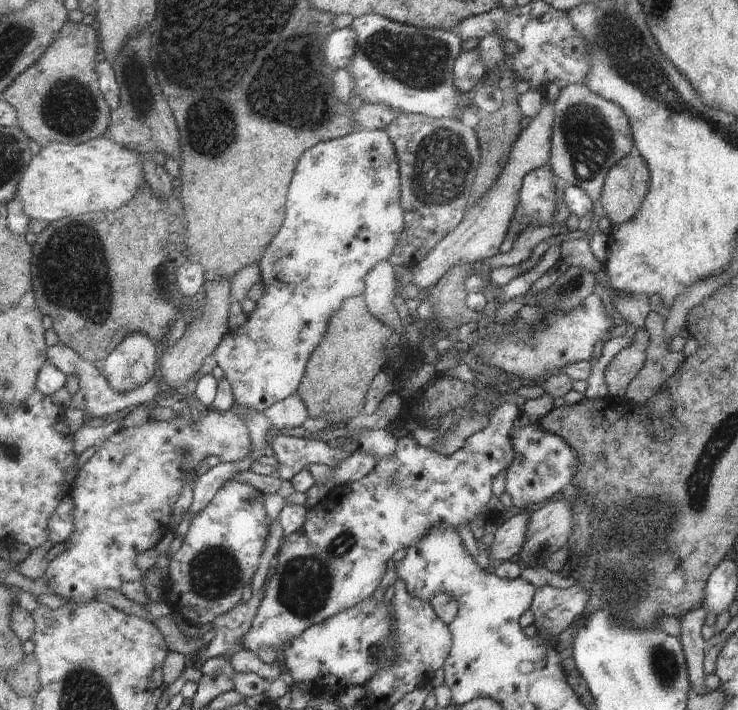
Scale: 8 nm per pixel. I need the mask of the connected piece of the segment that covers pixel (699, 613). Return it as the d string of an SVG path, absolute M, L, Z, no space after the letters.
M703 608L693 609L678 619L680 626L678 639L684 652L688 685L695 694L706 693L703 685L705 674L702 669L705 650L703 649L703 639L699 632L705 614L706 611Z

